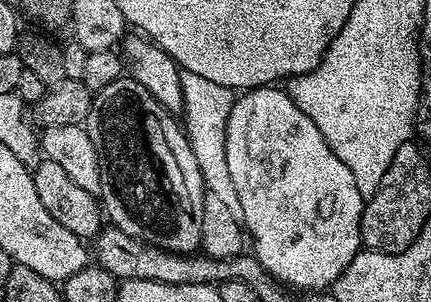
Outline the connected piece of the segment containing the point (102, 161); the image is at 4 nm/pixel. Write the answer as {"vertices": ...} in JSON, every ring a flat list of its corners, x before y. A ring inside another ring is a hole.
{"vertices":[[122,77,111,81,111,85,106,85,104,89,93,92,89,116,85,119,83,126,85,130,88,131,91,137,91,145,95,145,95,153,99,157,99,165,101,166,101,190,99,192,99,199,103,204,103,211,107,216,108,222,112,224,112,226,122,230,123,233,141,239,142,242,152,247,160,247,164,251,187,255,196,252,198,248,200,248,201,220,198,212,195,210,195,203,193,207,192,201,189,200,189,183,185,180,185,175,181,172,181,167,177,164,177,159,173,156,172,149,169,148,169,139,165,136,165,127,161,124,161,115,163,116,161,104,155,101,155,97,151,97,151,93,147,93,147,89,143,89,143,85,139,85,139,81,135,81,132,77]]}

